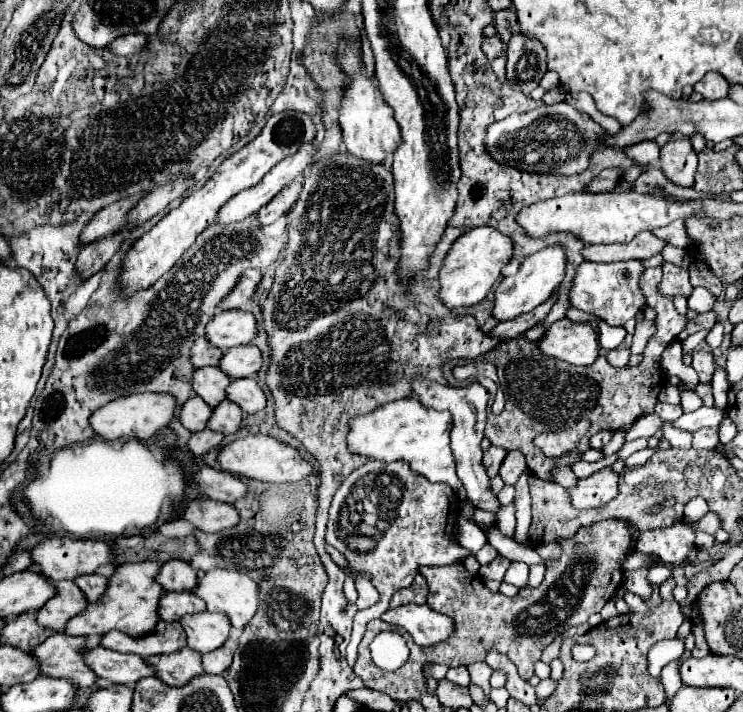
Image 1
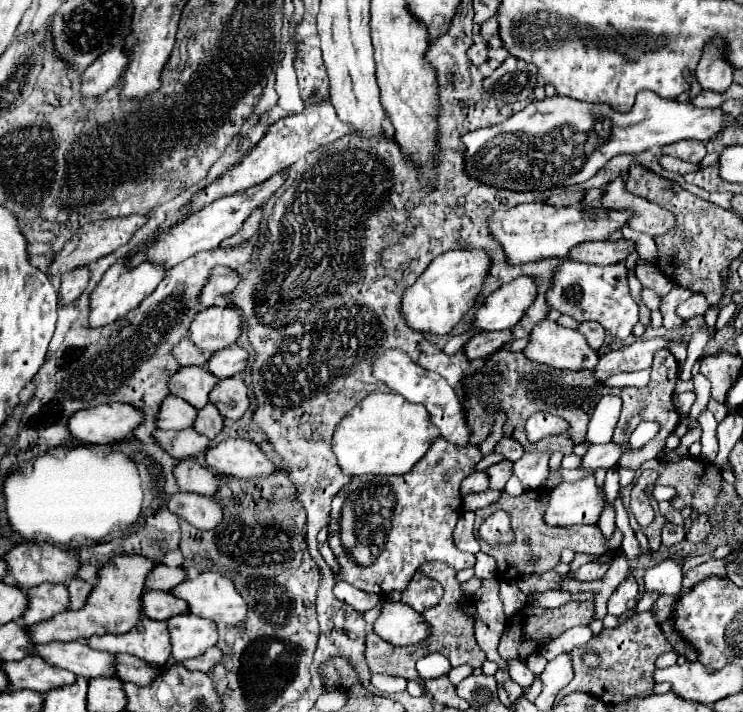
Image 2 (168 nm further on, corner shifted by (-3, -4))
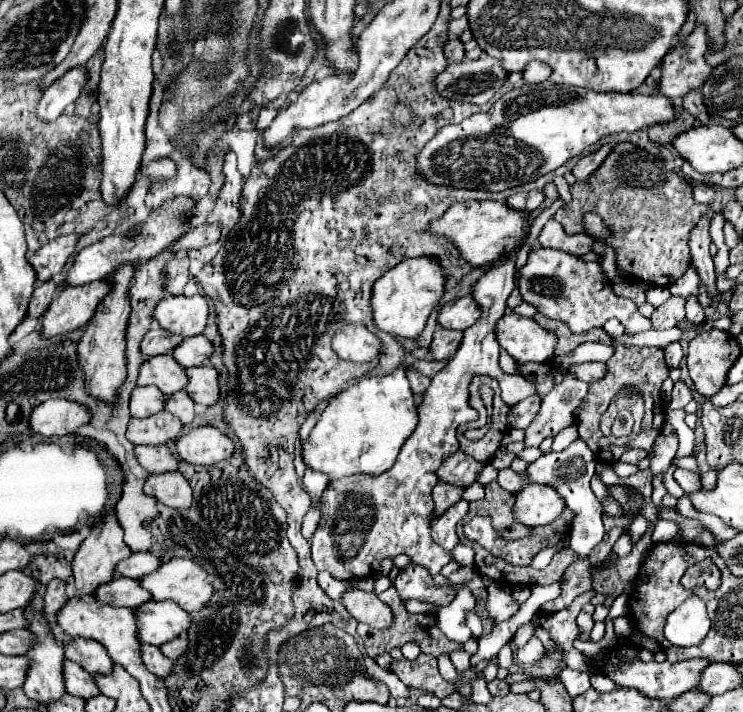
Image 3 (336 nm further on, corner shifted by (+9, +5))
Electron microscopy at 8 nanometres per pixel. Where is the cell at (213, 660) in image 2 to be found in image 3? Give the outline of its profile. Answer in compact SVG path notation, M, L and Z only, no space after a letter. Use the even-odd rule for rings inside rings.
M180 636L180 638L176 638L176 640L170 640L168 644L162 644L162 646L160 646L160 652L162 652L166 658L176 660L176 658L186 650L186 646L188 646L188 640L186 640L184 636Z

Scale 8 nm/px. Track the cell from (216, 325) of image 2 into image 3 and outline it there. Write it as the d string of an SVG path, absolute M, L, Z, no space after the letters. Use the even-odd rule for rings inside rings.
M164 296L160 304L156 304L152 312L152 320L156 320L164 330L190 338L202 334L208 322L208 302L204 296Z

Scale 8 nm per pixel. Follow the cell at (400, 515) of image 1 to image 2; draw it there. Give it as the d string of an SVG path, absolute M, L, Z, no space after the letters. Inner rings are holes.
M438 439L432 443L424 459L418 461L406 475L352 477L350 483L344 485L338 493L344 497L338 517L332 515L332 521L328 525L328 545L342 567L342 579L356 589L376 595L390 595L394 591L404 591L416 569L426 561L444 561L454 569L474 567L476 557L472 553L456 549L452 531L462 511L460 481L474 471L474 465L480 459L482 453L476 445L456 447L446 439ZM374 505L378 505L380 511L374 513ZM340 521L370 521L370 535L356 537L356 543L366 543L368 539L370 543L374 541L374 545L378 545L374 549L374 559L370 565L356 563L350 551L342 545Z

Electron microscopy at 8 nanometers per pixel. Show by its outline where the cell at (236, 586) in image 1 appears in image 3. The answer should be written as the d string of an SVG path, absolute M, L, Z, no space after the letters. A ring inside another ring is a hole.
M170 558L168 562L160 564L156 572L140 578L140 586L152 594L152 600L172 600L186 612L198 612L212 598L214 592L208 574L188 558Z

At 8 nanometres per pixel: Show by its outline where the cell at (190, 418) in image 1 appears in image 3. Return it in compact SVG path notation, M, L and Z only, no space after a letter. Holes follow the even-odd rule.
M136 386L130 396L130 414L134 418L146 418L164 410L164 394L154 386Z

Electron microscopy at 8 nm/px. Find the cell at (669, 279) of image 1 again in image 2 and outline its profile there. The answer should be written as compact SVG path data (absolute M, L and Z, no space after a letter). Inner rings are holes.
M642 289L642 301L652 309L660 309L660 303L662 303L662 297L656 295L656 291L650 291L650 289Z

